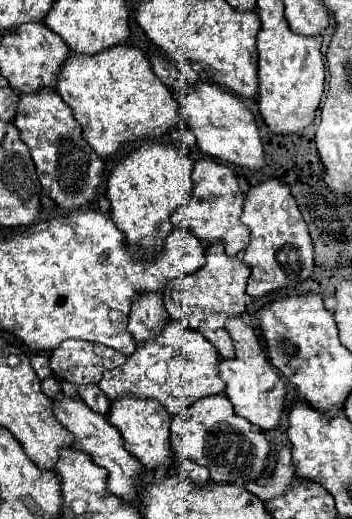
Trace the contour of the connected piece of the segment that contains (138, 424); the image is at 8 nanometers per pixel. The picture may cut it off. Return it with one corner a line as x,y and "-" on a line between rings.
122,397
112,403
108,421
120,429
124,437
124,447
136,457
149,471
160,467
167,471
172,465
172,449
170,449
170,421
172,415
156,401
156,399
132,399

